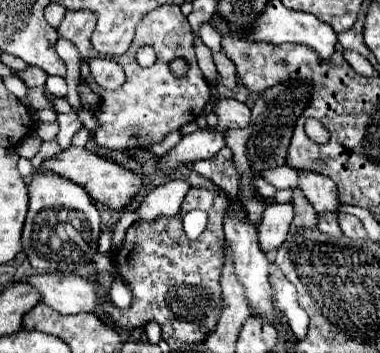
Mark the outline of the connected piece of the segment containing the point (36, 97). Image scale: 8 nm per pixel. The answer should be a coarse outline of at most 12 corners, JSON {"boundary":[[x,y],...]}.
{"boundary":[[29,88],[27,100],[29,106],[53,108],[53,104],[45,98],[43,88]]}

